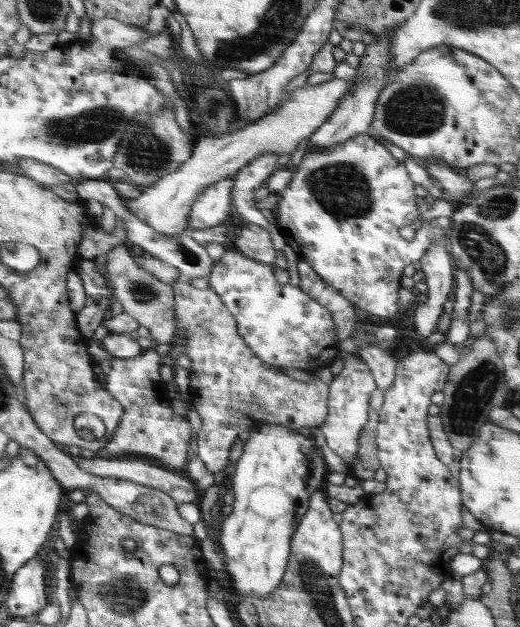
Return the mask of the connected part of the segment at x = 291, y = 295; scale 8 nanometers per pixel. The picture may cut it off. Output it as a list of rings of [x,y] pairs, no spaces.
[[[230,248],[223,253],[219,262],[211,265],[209,273],[209,288],[215,291],[223,299],[225,306],[236,317],[239,324],[240,337],[252,350],[273,369],[284,368],[301,369],[306,371],[317,370],[321,376],[331,372],[334,365],[339,363],[339,350],[337,343],[335,320],[328,307],[321,306],[311,295],[305,294],[301,288],[287,284],[281,286],[275,276],[273,268],[269,264],[263,264],[241,255],[236,248]]]

